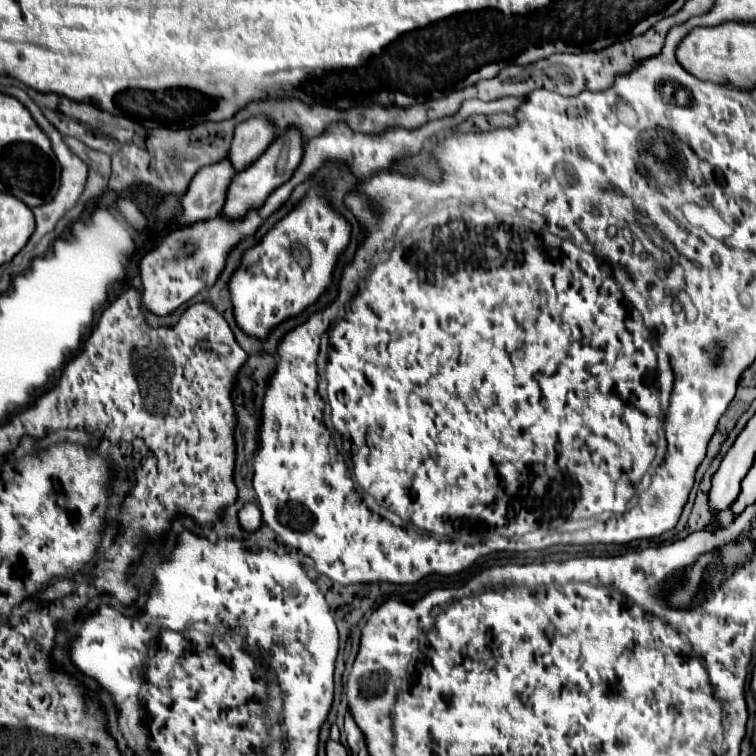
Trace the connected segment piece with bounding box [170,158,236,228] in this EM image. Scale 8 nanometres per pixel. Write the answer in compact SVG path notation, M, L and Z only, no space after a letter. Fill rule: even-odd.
M228 158L204 166L190 182L186 194L180 198L184 214L176 222L172 222L170 228L218 216L222 212L222 206L226 202L226 190L230 188L230 180L234 180L234 176L236 170Z

